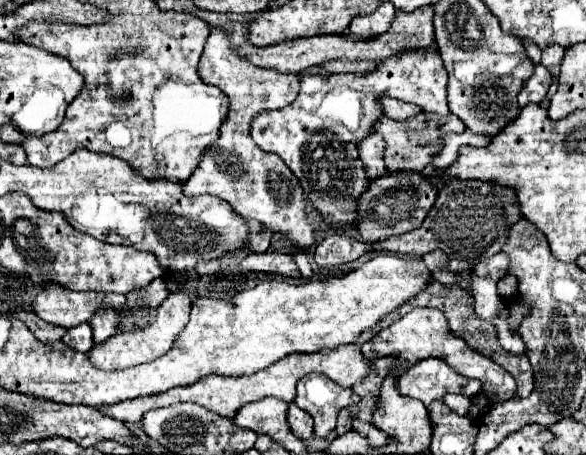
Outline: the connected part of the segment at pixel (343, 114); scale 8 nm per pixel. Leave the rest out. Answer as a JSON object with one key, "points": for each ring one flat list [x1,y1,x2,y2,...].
{"points":[[413,50,401,56,391,56,383,60,383,66,371,74,303,74,301,90,293,104,281,110,265,110,251,124,251,136,255,144,259,144,265,152,273,152,281,156,281,160,293,170,299,178,307,198,313,206,323,214,325,222,331,226,347,226,353,224,355,218,355,198,363,192,369,178,363,174,363,164,359,162,357,144,367,138,373,130,369,128,377,118,377,96,393,96,403,102,411,102,421,106,425,112,449,114,447,106,447,72,443,70,443,62,437,52,429,50]]}

